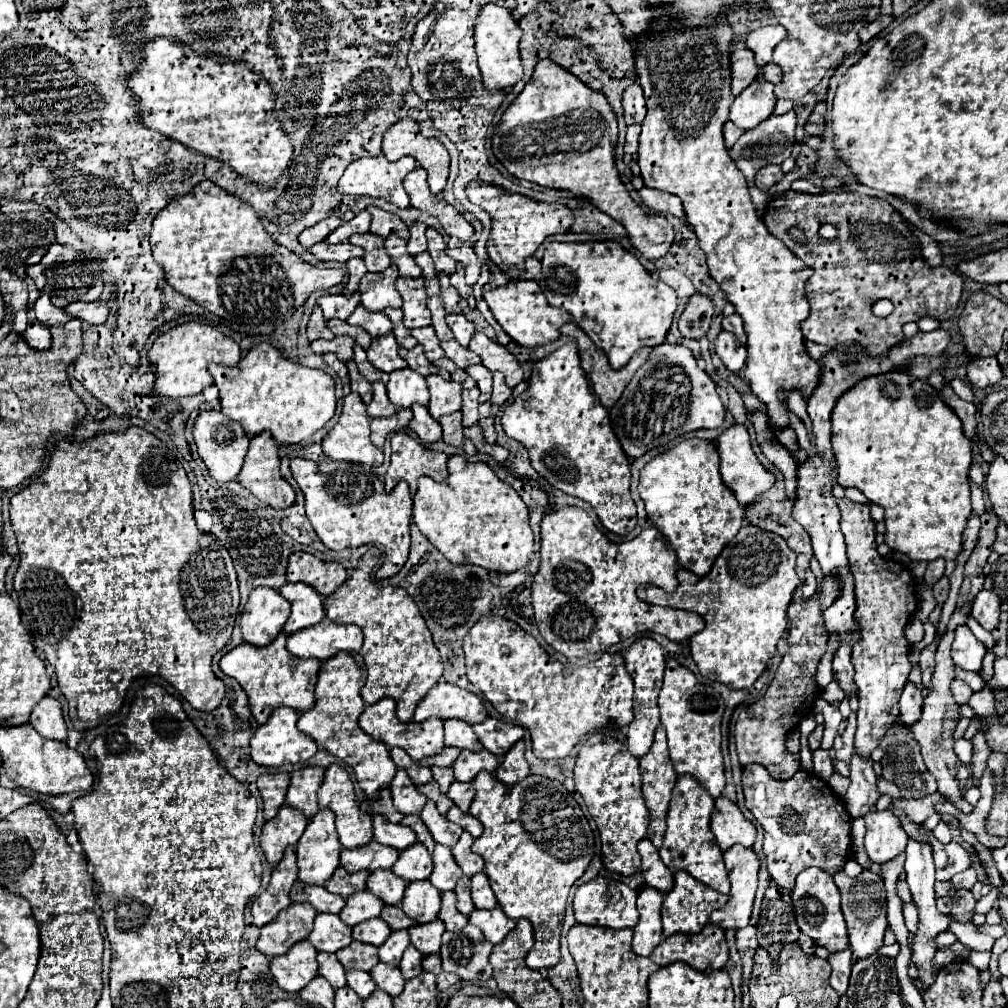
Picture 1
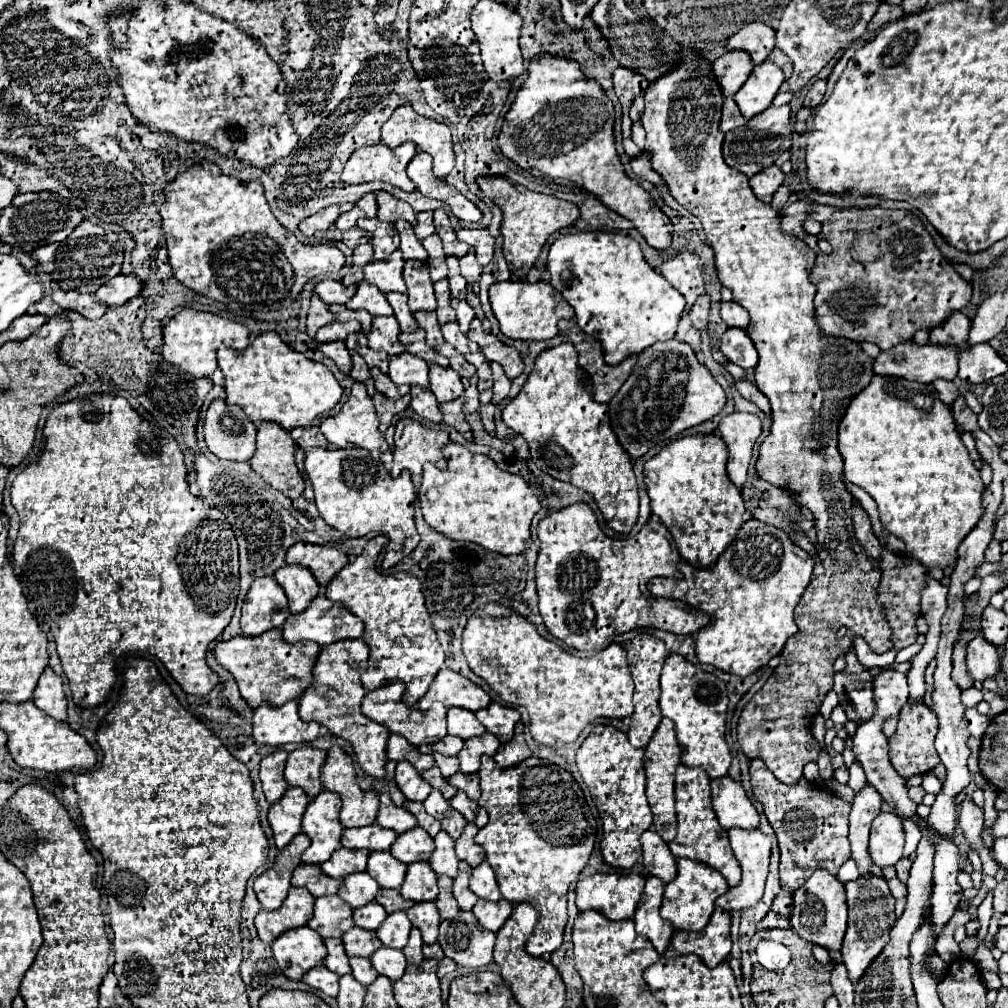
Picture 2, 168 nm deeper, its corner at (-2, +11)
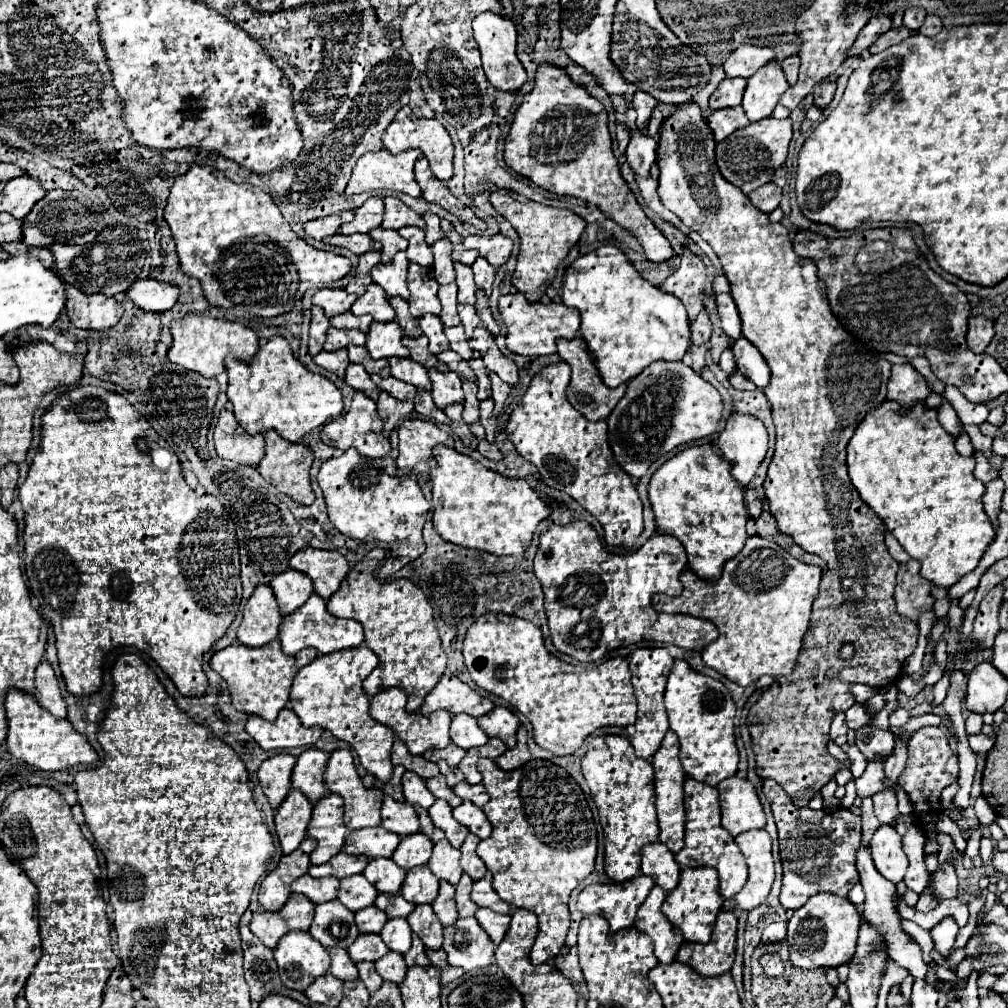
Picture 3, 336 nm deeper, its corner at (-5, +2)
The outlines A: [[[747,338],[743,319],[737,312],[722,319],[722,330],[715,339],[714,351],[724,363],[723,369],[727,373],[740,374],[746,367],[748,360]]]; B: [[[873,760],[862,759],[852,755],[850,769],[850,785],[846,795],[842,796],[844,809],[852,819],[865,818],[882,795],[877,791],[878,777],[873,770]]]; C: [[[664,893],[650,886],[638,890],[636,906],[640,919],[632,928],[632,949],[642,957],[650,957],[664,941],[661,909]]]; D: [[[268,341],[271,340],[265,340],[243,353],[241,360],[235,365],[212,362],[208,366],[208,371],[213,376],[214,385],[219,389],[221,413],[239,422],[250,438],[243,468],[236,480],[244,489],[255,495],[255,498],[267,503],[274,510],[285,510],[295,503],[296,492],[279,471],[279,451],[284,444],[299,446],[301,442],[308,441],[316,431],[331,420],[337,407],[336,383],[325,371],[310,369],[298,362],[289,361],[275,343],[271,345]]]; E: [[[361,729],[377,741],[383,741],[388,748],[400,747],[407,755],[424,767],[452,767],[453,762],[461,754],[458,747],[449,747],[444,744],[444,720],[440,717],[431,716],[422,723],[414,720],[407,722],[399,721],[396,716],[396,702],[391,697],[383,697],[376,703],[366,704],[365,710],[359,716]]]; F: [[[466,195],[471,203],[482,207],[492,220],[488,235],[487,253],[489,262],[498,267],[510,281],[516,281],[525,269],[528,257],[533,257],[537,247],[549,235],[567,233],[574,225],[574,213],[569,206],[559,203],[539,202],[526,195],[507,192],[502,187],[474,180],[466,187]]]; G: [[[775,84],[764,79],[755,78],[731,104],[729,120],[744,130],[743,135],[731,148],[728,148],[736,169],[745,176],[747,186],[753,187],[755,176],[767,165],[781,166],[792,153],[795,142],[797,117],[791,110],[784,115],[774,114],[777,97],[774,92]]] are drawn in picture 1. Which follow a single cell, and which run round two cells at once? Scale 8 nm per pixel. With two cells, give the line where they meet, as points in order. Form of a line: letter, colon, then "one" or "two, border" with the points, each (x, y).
A: two, border (722, 330), (732, 332), (745, 344)
B: one
C: one
D: two, border (250, 438), (262, 430), (268, 430), (274, 440), (281, 446)
E: two, border (445, 746), (437, 754), (426, 756), (417, 761)
F: one
G: two, border (773, 114), (754, 127), (744, 131)

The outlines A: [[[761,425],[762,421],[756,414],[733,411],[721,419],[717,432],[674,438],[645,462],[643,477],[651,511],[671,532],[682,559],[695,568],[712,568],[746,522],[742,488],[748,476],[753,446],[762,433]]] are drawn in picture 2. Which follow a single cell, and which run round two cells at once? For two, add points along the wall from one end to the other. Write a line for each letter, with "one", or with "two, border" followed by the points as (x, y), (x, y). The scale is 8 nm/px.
A: two, border (717, 432), (726, 445), (728, 452), (725, 464), (726, 474), (741, 489)

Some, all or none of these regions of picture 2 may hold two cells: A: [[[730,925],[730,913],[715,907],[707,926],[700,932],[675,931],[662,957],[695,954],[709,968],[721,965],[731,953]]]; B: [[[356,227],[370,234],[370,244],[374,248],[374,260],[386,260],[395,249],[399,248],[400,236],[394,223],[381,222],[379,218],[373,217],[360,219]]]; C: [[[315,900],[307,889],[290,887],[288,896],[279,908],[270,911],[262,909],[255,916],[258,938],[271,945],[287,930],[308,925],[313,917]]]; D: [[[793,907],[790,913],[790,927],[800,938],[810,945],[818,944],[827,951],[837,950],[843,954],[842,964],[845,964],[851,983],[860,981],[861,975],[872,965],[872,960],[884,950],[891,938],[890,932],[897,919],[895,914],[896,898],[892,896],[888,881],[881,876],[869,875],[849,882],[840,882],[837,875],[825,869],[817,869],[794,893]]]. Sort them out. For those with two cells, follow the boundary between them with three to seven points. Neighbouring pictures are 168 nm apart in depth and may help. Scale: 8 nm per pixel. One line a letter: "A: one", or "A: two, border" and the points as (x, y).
A: one
B: one
C: one
D: two, border (844, 883), (847, 924), (840, 950)

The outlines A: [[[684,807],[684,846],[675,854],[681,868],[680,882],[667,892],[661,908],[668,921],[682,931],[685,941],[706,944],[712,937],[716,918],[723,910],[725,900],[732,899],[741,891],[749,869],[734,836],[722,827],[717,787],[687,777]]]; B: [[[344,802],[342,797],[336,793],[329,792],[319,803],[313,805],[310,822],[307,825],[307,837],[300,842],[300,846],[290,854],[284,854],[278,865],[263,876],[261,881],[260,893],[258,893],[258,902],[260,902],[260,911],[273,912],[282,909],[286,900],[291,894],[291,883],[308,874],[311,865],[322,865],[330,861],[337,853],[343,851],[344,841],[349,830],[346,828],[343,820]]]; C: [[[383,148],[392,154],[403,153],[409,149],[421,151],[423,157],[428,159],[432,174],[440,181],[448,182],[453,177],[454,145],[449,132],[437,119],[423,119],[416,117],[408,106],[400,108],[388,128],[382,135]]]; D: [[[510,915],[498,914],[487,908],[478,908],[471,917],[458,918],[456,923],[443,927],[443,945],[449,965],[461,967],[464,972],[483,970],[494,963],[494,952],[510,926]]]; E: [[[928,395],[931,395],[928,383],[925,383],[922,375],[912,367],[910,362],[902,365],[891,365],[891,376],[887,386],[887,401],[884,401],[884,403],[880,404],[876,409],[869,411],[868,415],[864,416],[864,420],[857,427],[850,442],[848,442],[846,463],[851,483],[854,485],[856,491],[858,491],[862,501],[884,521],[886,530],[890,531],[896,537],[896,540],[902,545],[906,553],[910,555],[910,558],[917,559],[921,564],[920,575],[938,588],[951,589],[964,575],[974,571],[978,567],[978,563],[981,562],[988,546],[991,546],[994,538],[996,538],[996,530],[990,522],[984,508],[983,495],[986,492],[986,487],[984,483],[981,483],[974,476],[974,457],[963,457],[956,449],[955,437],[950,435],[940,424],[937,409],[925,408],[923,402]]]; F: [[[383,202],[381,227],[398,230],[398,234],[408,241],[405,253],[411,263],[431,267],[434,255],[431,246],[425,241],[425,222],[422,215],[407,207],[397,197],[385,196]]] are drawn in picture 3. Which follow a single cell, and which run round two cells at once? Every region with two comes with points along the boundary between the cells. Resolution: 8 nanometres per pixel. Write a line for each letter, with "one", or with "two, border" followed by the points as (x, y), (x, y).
A: two, border (681, 868), (685, 866), (711, 866), (717, 875), (719, 893), (725, 899)
B: two, border (307, 836), (310, 836), (316, 842), (309, 855), (311, 864)
C: one
D: two, border (473, 915), (484, 931), (496, 946)
E: two, border (887, 400), (893, 400), (905, 408), (911, 407), (918, 401), (922, 402)
F: two, border (398, 230), (411, 224), (419, 226), (424, 230)

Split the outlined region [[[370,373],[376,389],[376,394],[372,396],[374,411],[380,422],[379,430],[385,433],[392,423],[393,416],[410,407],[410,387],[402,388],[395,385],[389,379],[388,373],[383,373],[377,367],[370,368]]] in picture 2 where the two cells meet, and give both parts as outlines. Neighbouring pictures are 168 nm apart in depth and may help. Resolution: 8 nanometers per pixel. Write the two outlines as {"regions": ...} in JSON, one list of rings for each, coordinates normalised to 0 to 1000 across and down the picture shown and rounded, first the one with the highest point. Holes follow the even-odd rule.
{"regions":[[[[374,364],[367,365],[368,376],[371,378],[372,386],[387,397],[395,397],[401,390],[407,388],[407,384],[402,385],[392,382],[388,376],[386,376],[385,370],[380,370]]],[[[373,388],[373,391],[369,393],[369,398],[371,408],[374,410],[377,419],[376,427],[382,430],[389,420],[390,413],[394,413],[394,411],[397,411],[407,404],[408,394],[407,391],[402,389],[395,397],[387,397],[381,391],[378,391],[378,389]]]]}

